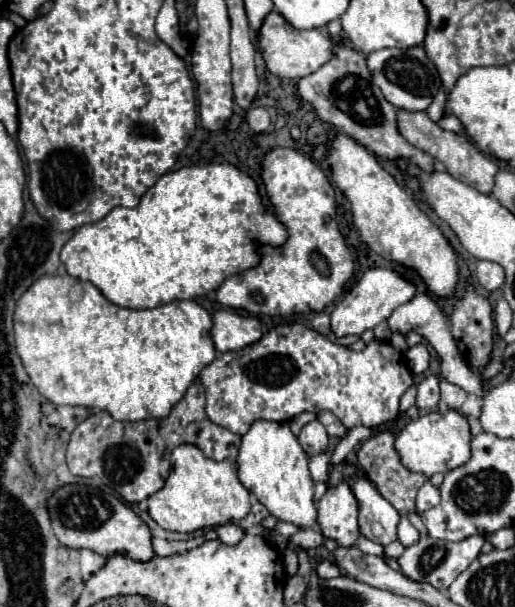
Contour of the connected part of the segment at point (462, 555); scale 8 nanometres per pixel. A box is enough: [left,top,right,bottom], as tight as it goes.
[398,536,484,590]

